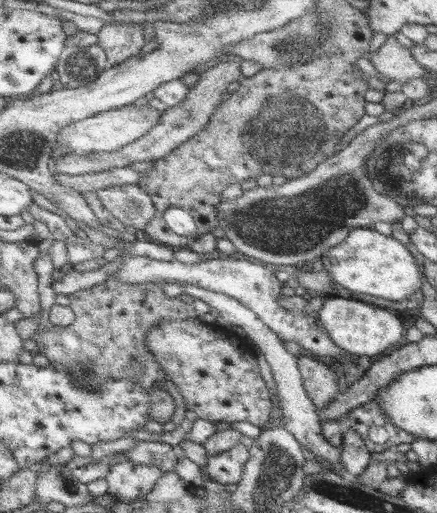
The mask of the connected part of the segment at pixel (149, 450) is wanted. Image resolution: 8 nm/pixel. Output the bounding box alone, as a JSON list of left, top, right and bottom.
[121,441,187,473]

